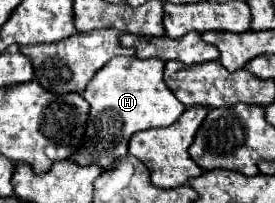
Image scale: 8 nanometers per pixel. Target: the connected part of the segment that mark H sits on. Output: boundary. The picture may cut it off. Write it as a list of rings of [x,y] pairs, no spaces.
[[[115,56],[93,76],[91,84],[85,88],[83,98],[89,102],[89,118],[85,124],[85,140],[71,154],[73,164],[97,164],[103,170],[111,170],[119,158],[127,156],[129,138],[135,132],[169,126],[185,110],[185,106],[175,98],[175,94],[163,82],[163,60],[157,58],[135,58],[135,56]]]

